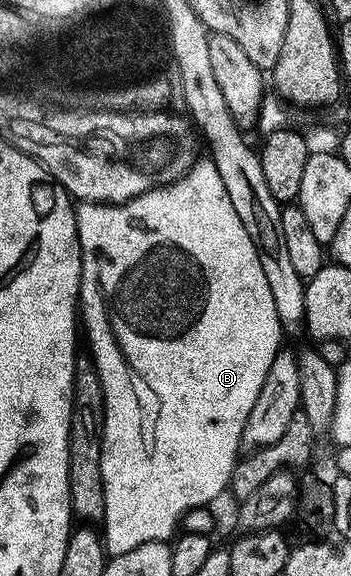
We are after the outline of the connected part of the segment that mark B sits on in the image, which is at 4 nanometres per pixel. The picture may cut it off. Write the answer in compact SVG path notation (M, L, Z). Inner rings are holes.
M202 160L198 165L178 182L173 182L171 186L163 186L161 190L154 190L151 194L142 195L139 198L132 199L131 202L122 205L98 205L96 203L83 202L77 207L78 216L78 239L82 249L82 296L80 299L80 322L84 327L84 334L90 337L89 349L92 351L93 358L97 362L99 376L102 378L103 392L106 397L105 422L102 426L102 468L103 484L106 489L106 519L104 521L104 543L105 548L114 558L124 556L144 544L153 542L169 543L171 539L179 533L183 525L185 516L190 510L204 509L213 507L213 502L223 493L224 495L230 489L230 478L234 475L234 468L240 461L240 451L242 450L242 437L244 428L248 424L248 416L252 416L252 408L264 388L264 380L268 380L268 372L272 364L278 359L280 351L283 349L284 333L282 330L280 316L276 312L276 301L272 298L272 291L268 286L267 277L264 276L263 265L260 264L260 257L257 255L256 244L252 242L252 237L248 234L244 224L240 220L240 215L236 208L232 208L232 196L228 196L228 188L224 188L224 180L220 180L220 172L216 169L213 161ZM227 214L230 222L225 222L222 217Z

